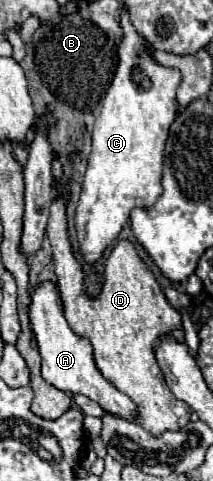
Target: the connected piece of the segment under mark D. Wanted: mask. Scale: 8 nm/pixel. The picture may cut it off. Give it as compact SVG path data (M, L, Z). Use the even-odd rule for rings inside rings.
M68 190L60 192L50 204L50 220L46 234L52 244L52 258L56 266L58 290L64 306L64 316L72 330L86 336L92 342L94 362L102 376L112 382L120 392L130 396L138 406L138 420L152 436L160 436L166 430L180 430L190 420L190 406L174 398L168 390L166 380L156 364L152 346L158 338L168 332L168 304L160 284L156 282L150 266L140 258L136 246L130 240L120 240L104 262L104 280L96 296L90 296L84 288L86 274L76 260L68 236L66 224L66 204Z

